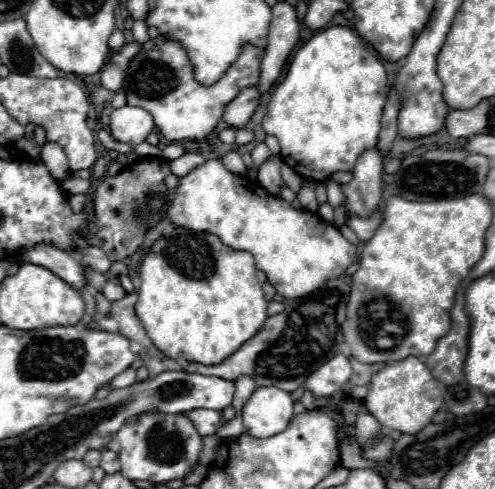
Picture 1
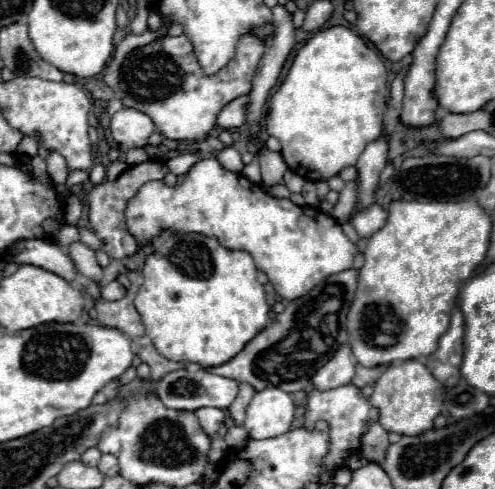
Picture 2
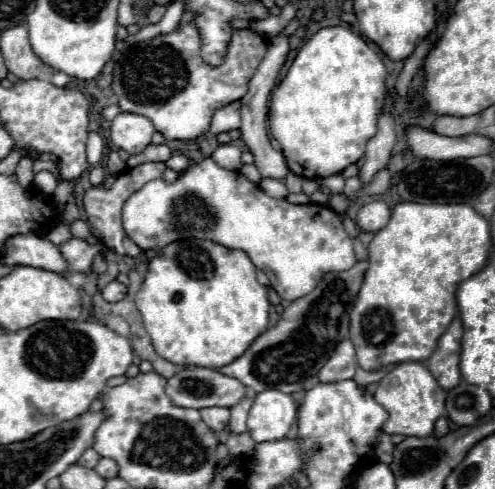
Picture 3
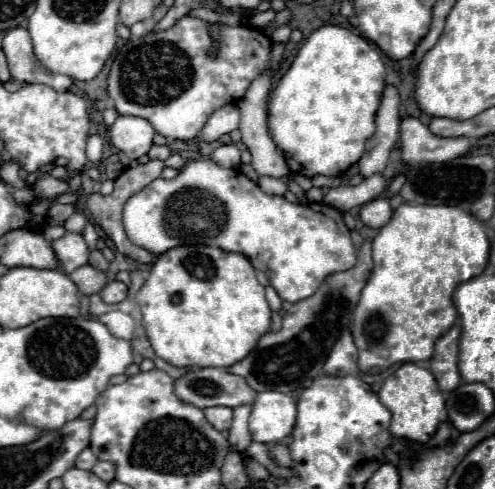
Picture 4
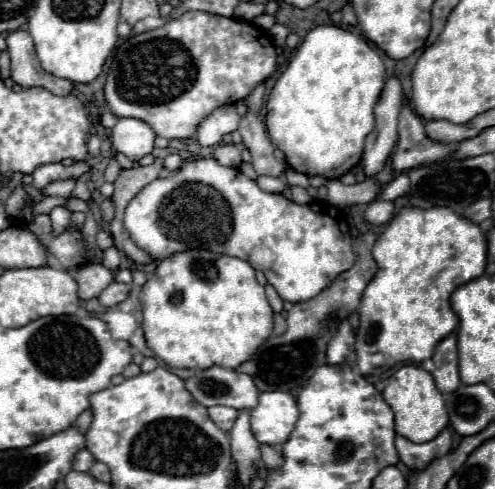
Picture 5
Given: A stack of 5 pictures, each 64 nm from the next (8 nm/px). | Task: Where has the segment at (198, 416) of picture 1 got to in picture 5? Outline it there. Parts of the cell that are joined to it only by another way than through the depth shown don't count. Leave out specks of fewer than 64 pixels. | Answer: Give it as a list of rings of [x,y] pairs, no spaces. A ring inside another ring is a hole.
[[[212,406],[212,408],[208,408],[208,416],[212,418],[212,422],[220,430],[228,432],[234,426],[234,420],[236,420],[238,412],[234,408],[228,408],[228,406]]]

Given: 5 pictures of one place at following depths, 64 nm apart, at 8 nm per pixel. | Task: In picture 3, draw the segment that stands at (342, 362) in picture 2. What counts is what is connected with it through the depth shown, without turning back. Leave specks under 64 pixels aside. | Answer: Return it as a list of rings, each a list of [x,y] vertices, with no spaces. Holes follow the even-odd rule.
[[[342,340],[330,360],[324,364],[324,368],[318,372],[318,380],[324,384],[334,384],[340,380],[354,378],[354,372],[358,368],[356,362],[356,350],[350,340]]]

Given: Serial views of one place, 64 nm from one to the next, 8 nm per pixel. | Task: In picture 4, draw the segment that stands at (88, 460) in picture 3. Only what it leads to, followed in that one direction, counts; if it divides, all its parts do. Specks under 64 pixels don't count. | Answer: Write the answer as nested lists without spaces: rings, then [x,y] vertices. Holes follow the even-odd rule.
[[[86,448],[80,456],[78,456],[78,460],[76,460],[76,468],[82,468],[82,470],[92,470],[92,466],[98,462],[98,458],[96,458],[96,454],[90,450],[90,448]]]

